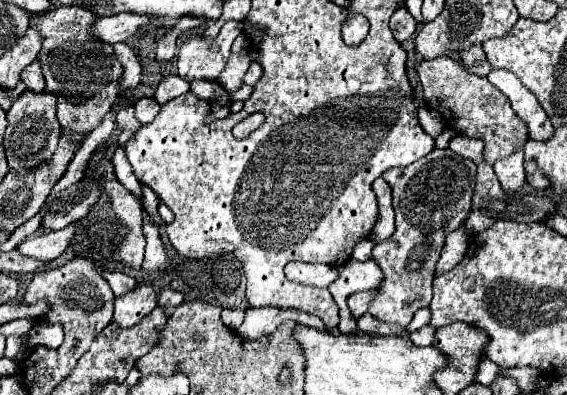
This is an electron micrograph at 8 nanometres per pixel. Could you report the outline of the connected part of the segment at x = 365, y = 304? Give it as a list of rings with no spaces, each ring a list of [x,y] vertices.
[[[374,287],[372,291],[356,292],[348,297],[348,307],[350,307],[354,319],[362,317],[368,311],[368,307],[370,307],[376,291],[380,291],[380,287]]]

